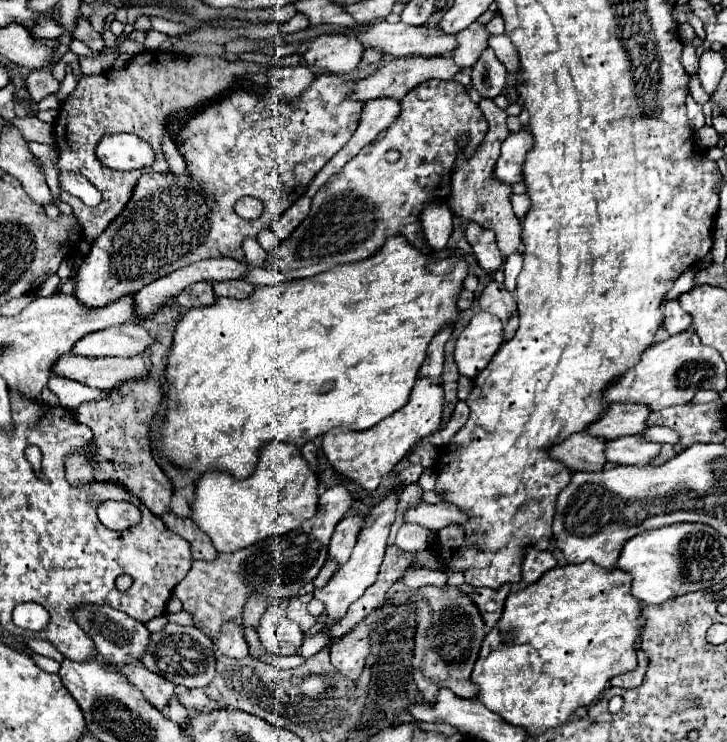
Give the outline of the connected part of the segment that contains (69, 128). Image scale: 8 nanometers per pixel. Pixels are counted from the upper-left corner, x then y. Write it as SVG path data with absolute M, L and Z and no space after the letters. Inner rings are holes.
M146 50L134 56L126 68L110 68L98 76L82 76L74 92L60 106L60 114L54 122L54 136L58 150L56 170L78 172L102 192L102 202L98 206L86 206L80 198L60 190L60 200L72 206L86 242L94 242L124 210L132 198L138 178L142 176L142 170L116 172L102 166L102 162L96 158L96 146L104 134L138 134L156 152L156 162L150 166L150 170L166 174L170 172L170 166L162 152L162 138L168 132L168 118L182 110L192 112L194 108L204 108L206 104L212 104L230 92L238 80L250 80L248 74L268 74L268 70L270 66L256 62L226 62L222 56L180 56L174 52Z

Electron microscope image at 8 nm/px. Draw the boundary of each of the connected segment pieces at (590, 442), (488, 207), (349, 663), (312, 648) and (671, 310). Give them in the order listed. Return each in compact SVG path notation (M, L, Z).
M578 432L564 442L552 446L548 454L570 470L602 470L602 466L606 464L604 442L606 440Z
M484 98L480 102L480 110L488 122L488 132L482 140L482 144L474 150L474 154L470 158L466 158L464 154L460 154L456 158L456 170L452 174L452 190L448 196L448 206L452 208L454 214L464 216L466 220L476 220L480 226L490 228L496 234L496 242L498 248L504 256L516 252L522 244L522 222L520 218L512 212L510 206L510 190L508 186L500 186L500 182L496 182L492 178L492 170L496 164L496 158L500 156L500 144L504 142L504 138L510 134L508 126L506 126L506 118L508 114L504 110L500 110L492 100Z
M384 604L382 612L372 612L370 616L366 616L356 628L352 628L346 636L342 636L340 640L336 640L330 646L330 660L332 664L350 680L356 680L364 668L364 660L368 656L370 644L368 644L368 634L372 624L380 622L384 616L388 616L392 612L390 604Z
M314 634L314 636L306 636L306 638L304 638L304 646L302 646L300 654L302 654L304 658L310 658L312 654L320 652L328 642L330 642L330 638L320 638L318 634Z
M676 300L666 302L666 306L664 306L664 328L666 328L666 332L670 336L688 330L690 324L692 324L690 314L684 312L684 310L680 310L680 304Z

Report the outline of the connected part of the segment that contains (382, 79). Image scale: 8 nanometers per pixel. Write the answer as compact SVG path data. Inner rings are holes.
M404 56L404 58L396 58L392 62L388 62L384 68L376 70L374 74L360 78L354 82L354 88L350 92L352 100L358 102L366 102L372 98L394 98L394 100L402 100L412 88L416 88L418 84L430 80L430 78L438 78L438 80L452 80L454 74L460 68L456 68L456 64L452 62L450 56Z

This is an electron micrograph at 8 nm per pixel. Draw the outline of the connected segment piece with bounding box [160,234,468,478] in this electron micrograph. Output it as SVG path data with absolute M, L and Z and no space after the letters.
M396 234L390 236L376 254L360 260L360 262L348 262L338 264L326 272L320 272L312 278L304 280L290 280L278 286L256 286L256 290L248 298L218 298L212 306L206 308L190 308L182 320L176 326L174 332L174 344L170 352L170 372L166 370L168 380L168 412L166 422L162 426L162 454L168 456L174 464L182 468L194 468L200 474L210 470L208 466L216 466L214 470L228 470L236 478L246 478L254 472L258 450L264 442L270 440L282 440L288 444L302 446L308 440L314 440L316 436L326 434L332 428L348 428L348 430L368 430L380 420L388 418L396 410L408 402L408 394L416 382L416 374L426 358L426 348L430 340L446 326L454 326L460 318L456 300L460 292L464 290L462 282L468 274L468 264L464 256L446 256L436 260L436 252L422 252L414 244L410 244L404 236Z

